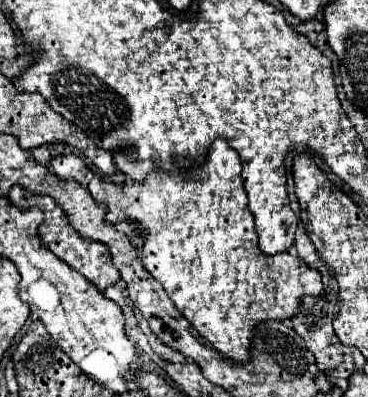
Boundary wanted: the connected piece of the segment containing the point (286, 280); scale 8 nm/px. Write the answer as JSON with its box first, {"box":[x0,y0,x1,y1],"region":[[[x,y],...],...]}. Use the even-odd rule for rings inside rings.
{"box":[51,137,323,363],"region":[[[225,137],[213,141],[205,161],[193,165],[189,177],[183,173],[153,173],[153,177],[145,177],[143,183],[117,185],[95,175],[85,163],[79,163],[77,155],[57,155],[53,157],[51,167],[57,177],[79,181],[91,191],[95,201],[109,205],[105,221],[111,221],[131,239],[139,253],[143,253],[147,271],[165,287],[175,307],[199,331],[199,335],[233,361],[245,363],[249,359],[249,343],[255,325],[269,319],[291,319],[305,295],[319,295],[323,291],[321,273],[307,267],[303,259],[293,257],[291,253],[279,253],[275,257],[265,257],[265,253],[261,253],[253,213],[249,213],[247,193],[241,179],[241,157],[227,145]]]}

